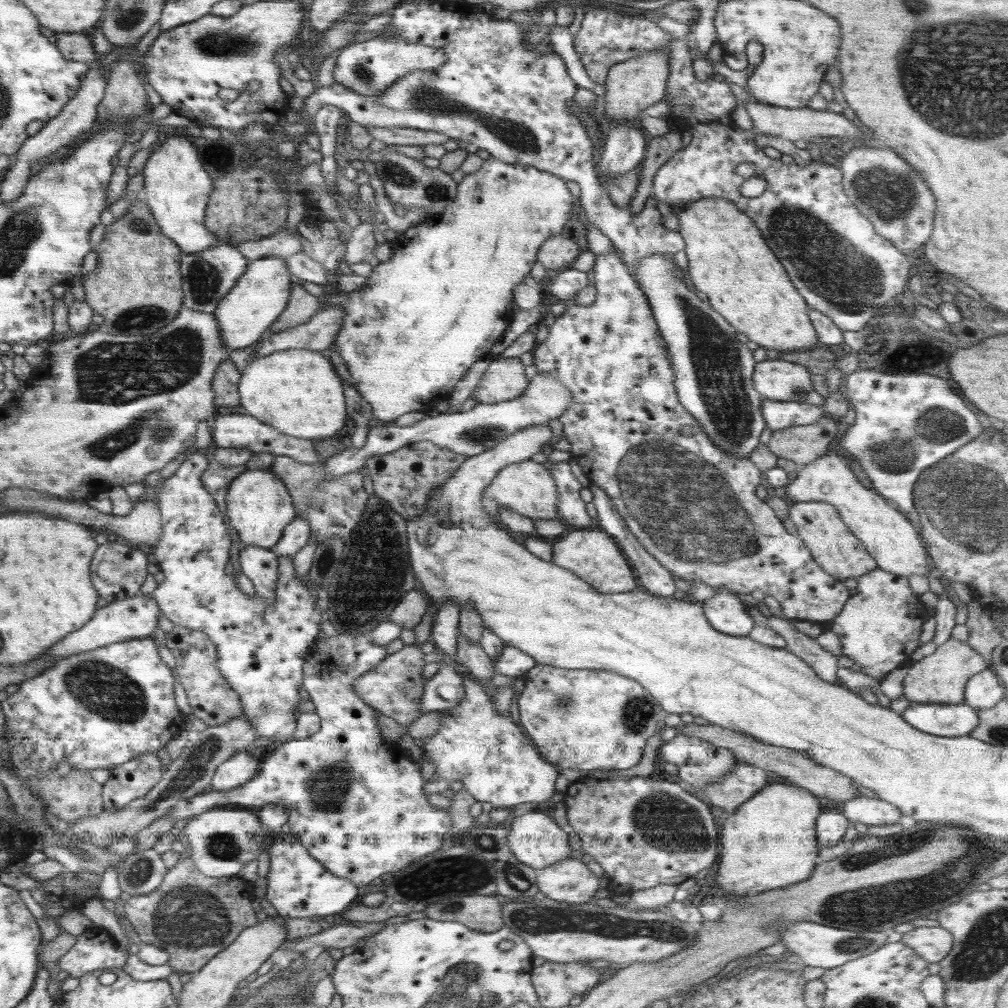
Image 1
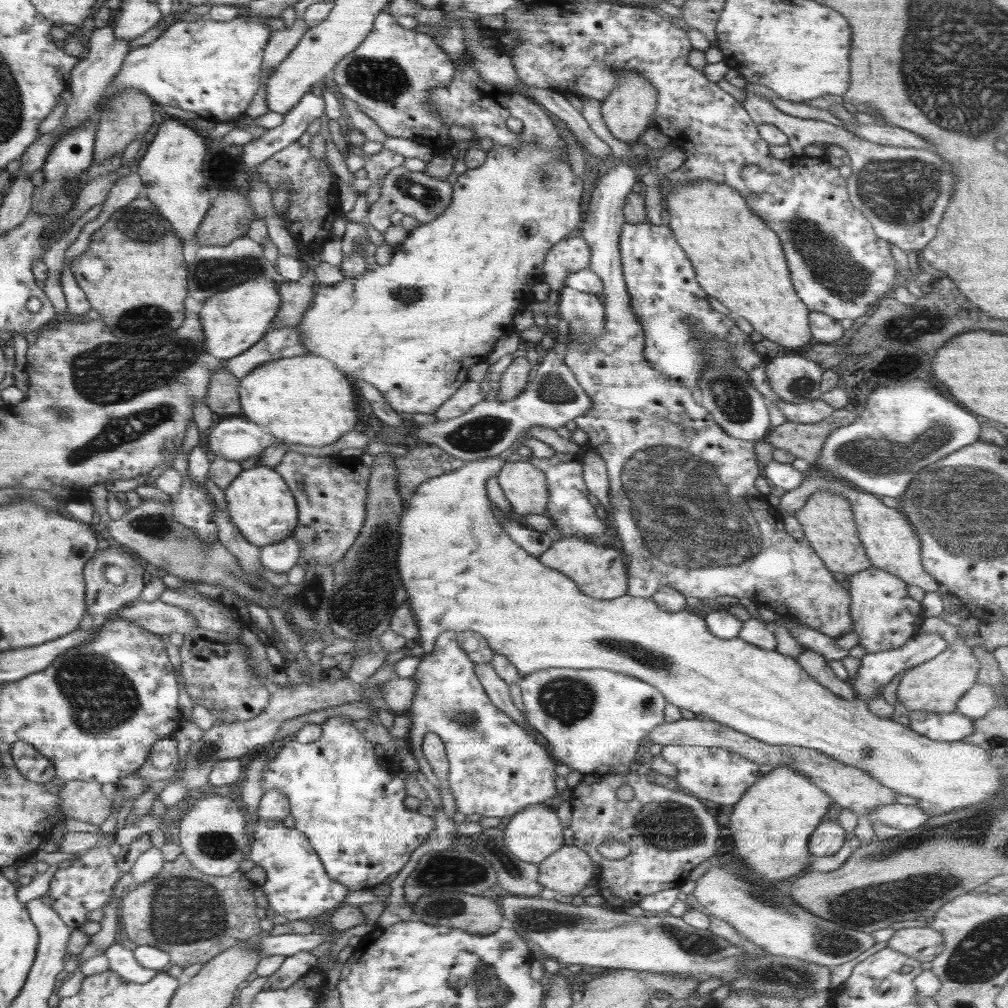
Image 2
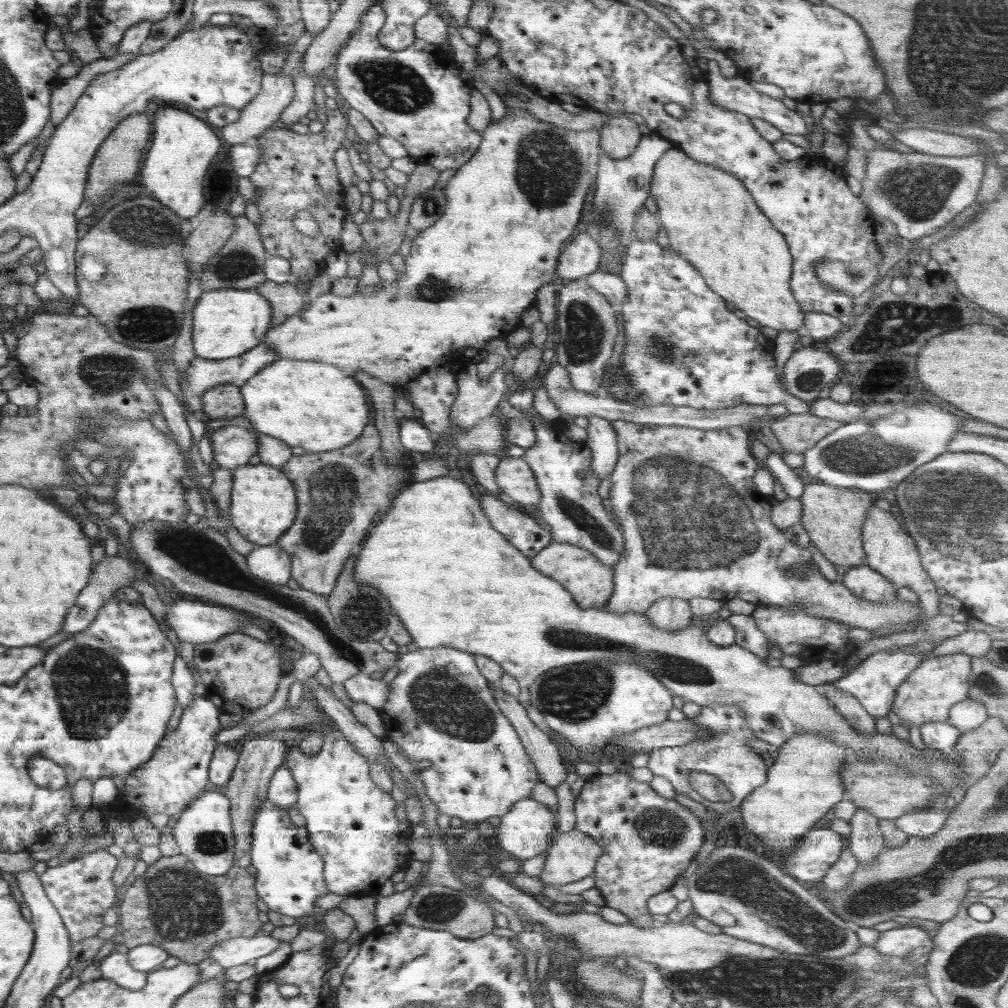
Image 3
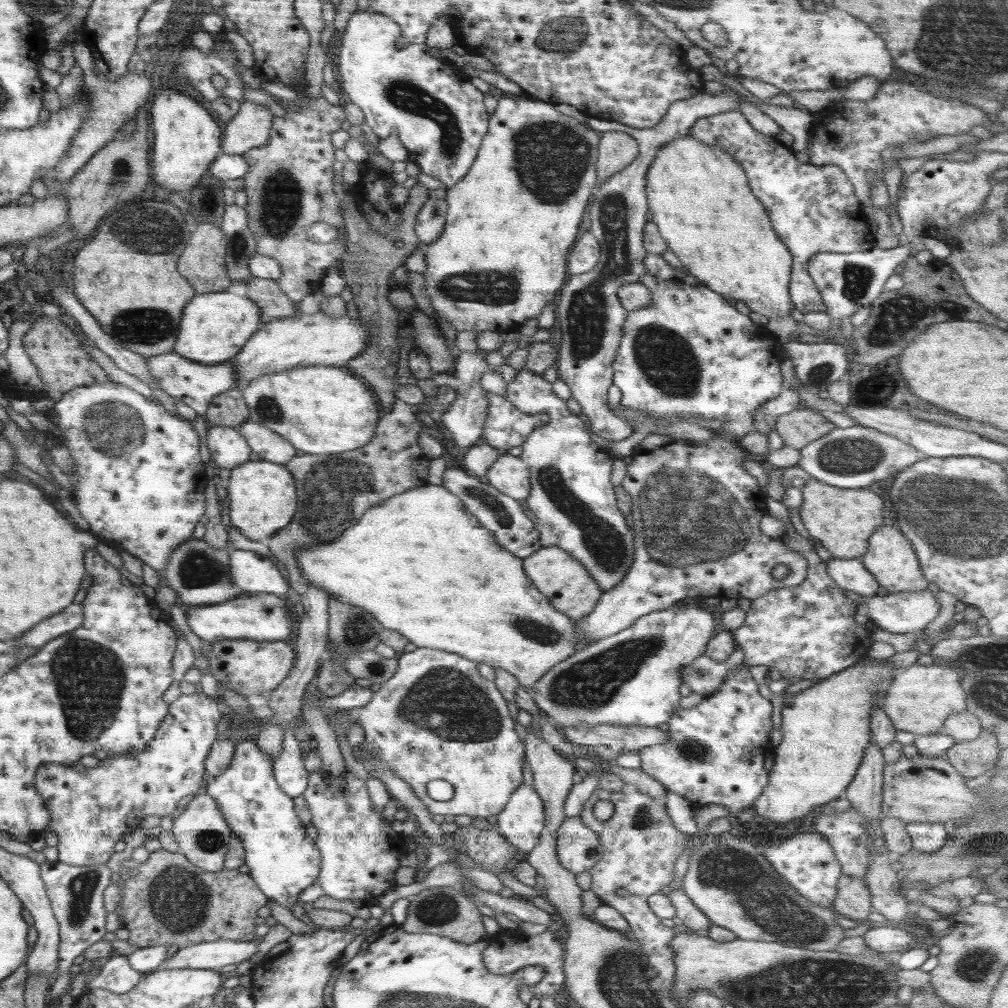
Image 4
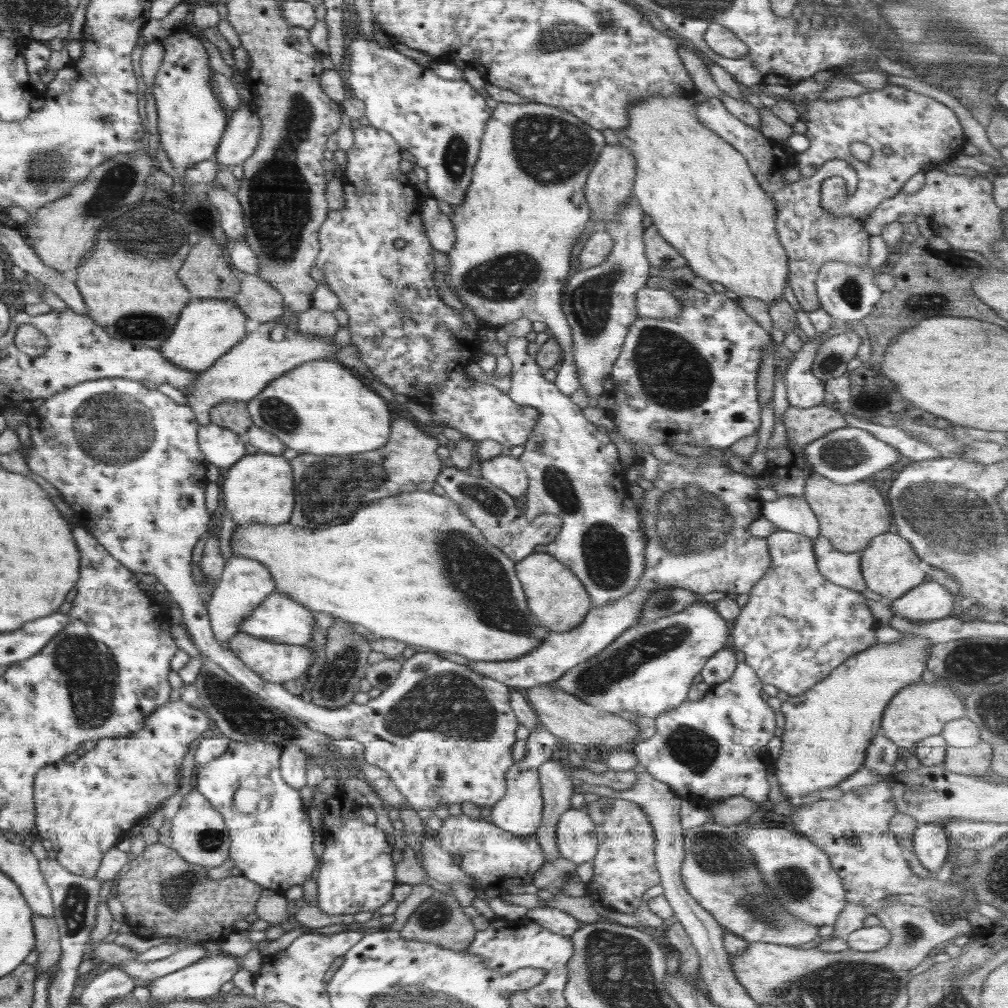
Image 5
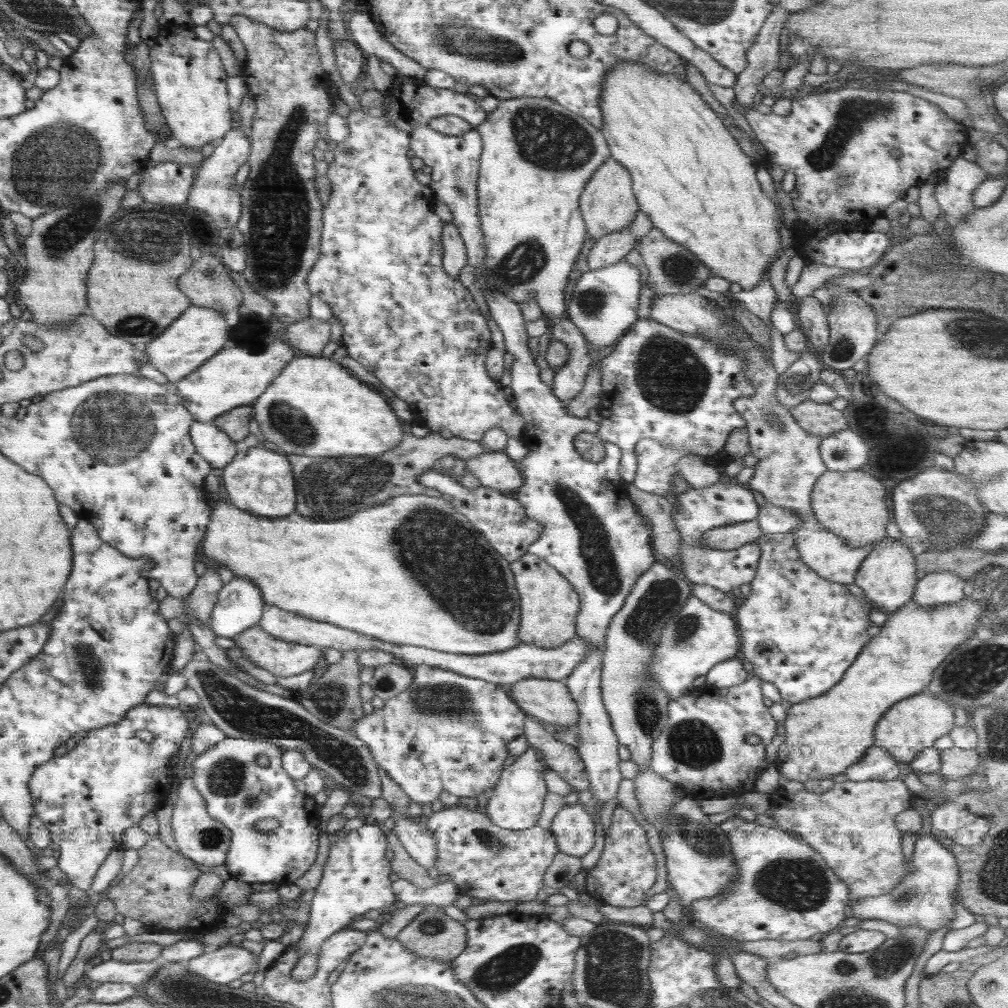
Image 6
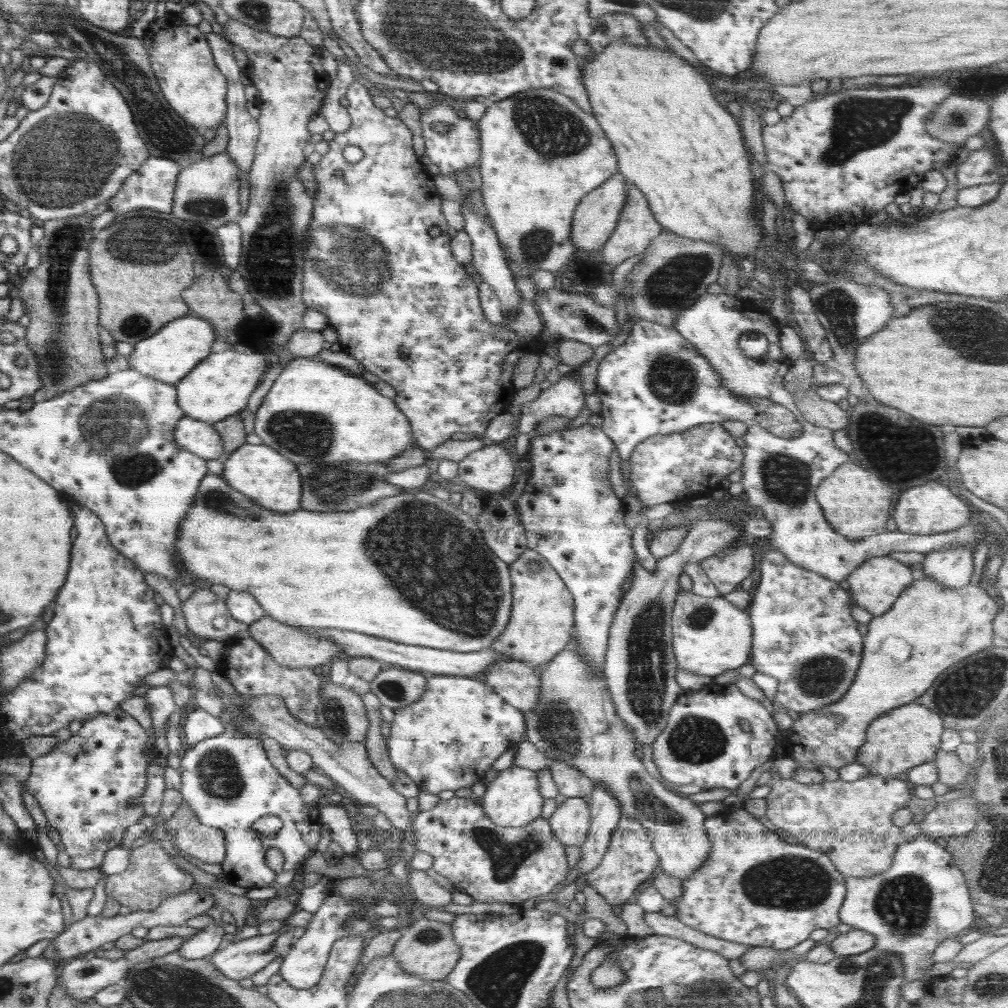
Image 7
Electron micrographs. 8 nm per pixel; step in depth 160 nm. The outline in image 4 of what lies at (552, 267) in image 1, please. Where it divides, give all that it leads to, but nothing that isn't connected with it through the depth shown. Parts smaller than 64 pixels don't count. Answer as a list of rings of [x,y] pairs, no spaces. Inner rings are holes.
[[[586,232],[569,251],[567,256],[567,272],[571,276],[590,272],[599,262],[601,247],[594,236]]]

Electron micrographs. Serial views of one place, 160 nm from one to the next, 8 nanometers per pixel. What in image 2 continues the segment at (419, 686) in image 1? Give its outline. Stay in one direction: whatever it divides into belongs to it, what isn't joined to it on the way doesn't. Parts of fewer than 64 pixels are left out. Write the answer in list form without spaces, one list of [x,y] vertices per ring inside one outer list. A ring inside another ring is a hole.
[[[382,665],[370,676],[365,684],[354,683],[350,678],[324,683],[320,681],[314,687],[298,685],[292,688],[275,688],[270,693],[270,701],[264,707],[264,711],[256,718],[236,723],[224,723],[222,726],[212,726],[204,732],[202,739],[194,742],[184,760],[184,771],[179,782],[186,782],[187,792],[202,790],[208,785],[211,768],[218,762],[230,759],[247,759],[255,754],[266,743],[275,741],[277,733],[286,720],[290,720],[305,714],[314,713],[347,702],[362,701],[368,699],[379,710],[388,710],[386,702],[382,699],[382,686],[386,682],[398,680],[394,673],[394,665]]]

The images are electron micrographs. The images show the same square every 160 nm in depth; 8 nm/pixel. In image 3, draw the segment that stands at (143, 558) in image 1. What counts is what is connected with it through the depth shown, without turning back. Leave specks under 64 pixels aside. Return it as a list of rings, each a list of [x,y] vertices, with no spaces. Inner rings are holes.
[[[105,555],[103,560],[107,563],[102,565],[100,562],[96,563],[96,570],[93,570],[91,581],[87,584],[87,588],[84,588],[76,601],[74,610],[69,610],[66,616],[66,622],[64,622],[64,632],[81,633],[88,628],[93,620],[96,618],[98,609],[104,606],[104,603],[112,597],[116,597],[115,592],[118,588],[131,586],[131,582],[135,580],[134,568],[128,561],[121,557],[114,557]]]

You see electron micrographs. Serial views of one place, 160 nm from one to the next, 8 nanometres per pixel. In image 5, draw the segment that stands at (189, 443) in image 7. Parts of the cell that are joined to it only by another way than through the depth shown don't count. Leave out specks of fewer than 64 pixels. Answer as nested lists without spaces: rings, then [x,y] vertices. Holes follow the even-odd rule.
[[[209,422],[202,426],[198,432],[199,449],[206,455],[208,462],[217,467],[231,467],[240,458],[246,455],[246,441],[243,436],[228,430],[227,427],[221,427]]]

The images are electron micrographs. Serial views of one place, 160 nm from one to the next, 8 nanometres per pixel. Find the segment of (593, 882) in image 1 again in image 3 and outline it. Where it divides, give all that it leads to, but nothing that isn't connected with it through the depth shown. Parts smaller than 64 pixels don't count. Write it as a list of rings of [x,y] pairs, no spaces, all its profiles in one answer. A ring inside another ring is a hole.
[[[570,830],[557,833],[549,846],[544,869],[540,875],[545,884],[559,887],[568,882],[591,876],[597,858],[604,854],[603,846],[587,834]]]

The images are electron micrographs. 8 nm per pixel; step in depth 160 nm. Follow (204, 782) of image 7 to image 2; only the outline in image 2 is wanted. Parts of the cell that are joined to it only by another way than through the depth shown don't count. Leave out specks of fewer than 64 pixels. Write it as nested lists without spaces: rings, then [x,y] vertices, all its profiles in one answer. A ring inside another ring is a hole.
[[[258,818],[250,850],[246,853],[248,861],[265,870],[265,881],[261,887],[268,898],[269,908],[289,921],[302,921],[338,908],[345,904],[344,898],[351,891],[327,875],[308,837],[300,830],[286,828],[282,821]]]

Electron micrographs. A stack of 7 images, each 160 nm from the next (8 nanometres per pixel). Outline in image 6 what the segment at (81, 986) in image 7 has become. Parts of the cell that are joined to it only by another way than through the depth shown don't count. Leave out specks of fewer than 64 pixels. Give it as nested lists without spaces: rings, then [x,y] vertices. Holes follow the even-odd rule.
[[[108,960],[97,966],[89,965],[84,977],[96,986],[105,982],[126,982],[138,986],[158,972],[162,966],[164,964],[160,964],[157,960],[130,963]]]

